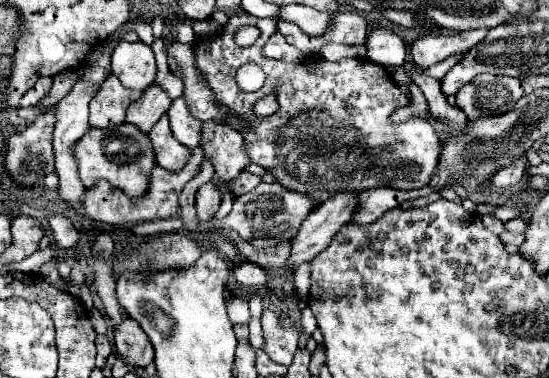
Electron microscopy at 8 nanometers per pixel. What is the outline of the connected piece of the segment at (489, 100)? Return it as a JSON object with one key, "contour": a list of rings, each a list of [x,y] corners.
{"contour":[[[479,74],[455,94],[457,106],[467,114],[467,118],[499,116],[509,112],[521,96],[523,86],[517,78],[495,74]]]}

